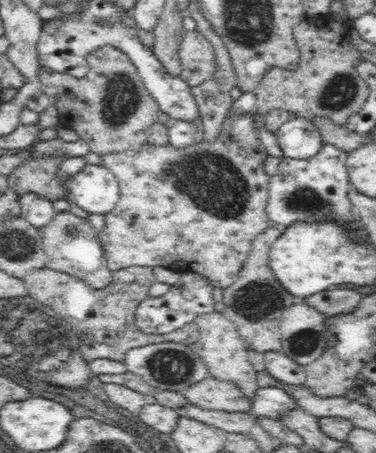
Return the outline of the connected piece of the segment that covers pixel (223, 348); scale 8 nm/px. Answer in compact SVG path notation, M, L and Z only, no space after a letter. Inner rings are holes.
M216 311L199 315L194 322L199 329L199 338L189 346L202 357L211 378L236 383L244 395L253 400L255 390L259 388L256 384L257 372L248 360L248 347L234 322L223 312Z

